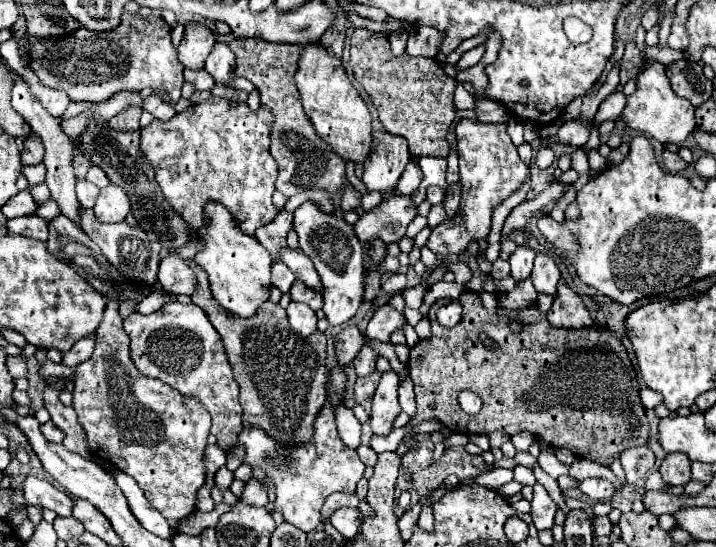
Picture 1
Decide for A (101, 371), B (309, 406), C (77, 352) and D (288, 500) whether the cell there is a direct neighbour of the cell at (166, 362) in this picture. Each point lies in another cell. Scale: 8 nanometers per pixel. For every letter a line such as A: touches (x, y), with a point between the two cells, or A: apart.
A: touches (162, 381)
B: touches (226, 356)
C: apart
D: touches (238, 434)

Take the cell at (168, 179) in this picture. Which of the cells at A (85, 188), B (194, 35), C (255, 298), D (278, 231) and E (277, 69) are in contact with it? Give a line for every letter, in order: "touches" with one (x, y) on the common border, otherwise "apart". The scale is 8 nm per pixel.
A: apart
B: apart
C: touches (228, 210)
D: touches (266, 224)
E: touches (269, 143)

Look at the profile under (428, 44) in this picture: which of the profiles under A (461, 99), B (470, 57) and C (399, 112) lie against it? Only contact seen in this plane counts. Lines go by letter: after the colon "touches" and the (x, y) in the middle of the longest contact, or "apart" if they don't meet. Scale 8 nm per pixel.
A: apart
B: apart
C: touches (420, 56)

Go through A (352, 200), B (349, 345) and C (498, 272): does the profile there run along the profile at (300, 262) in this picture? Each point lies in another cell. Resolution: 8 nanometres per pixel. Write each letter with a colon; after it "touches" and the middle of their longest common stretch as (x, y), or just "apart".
A: apart
B: apart
C: apart

